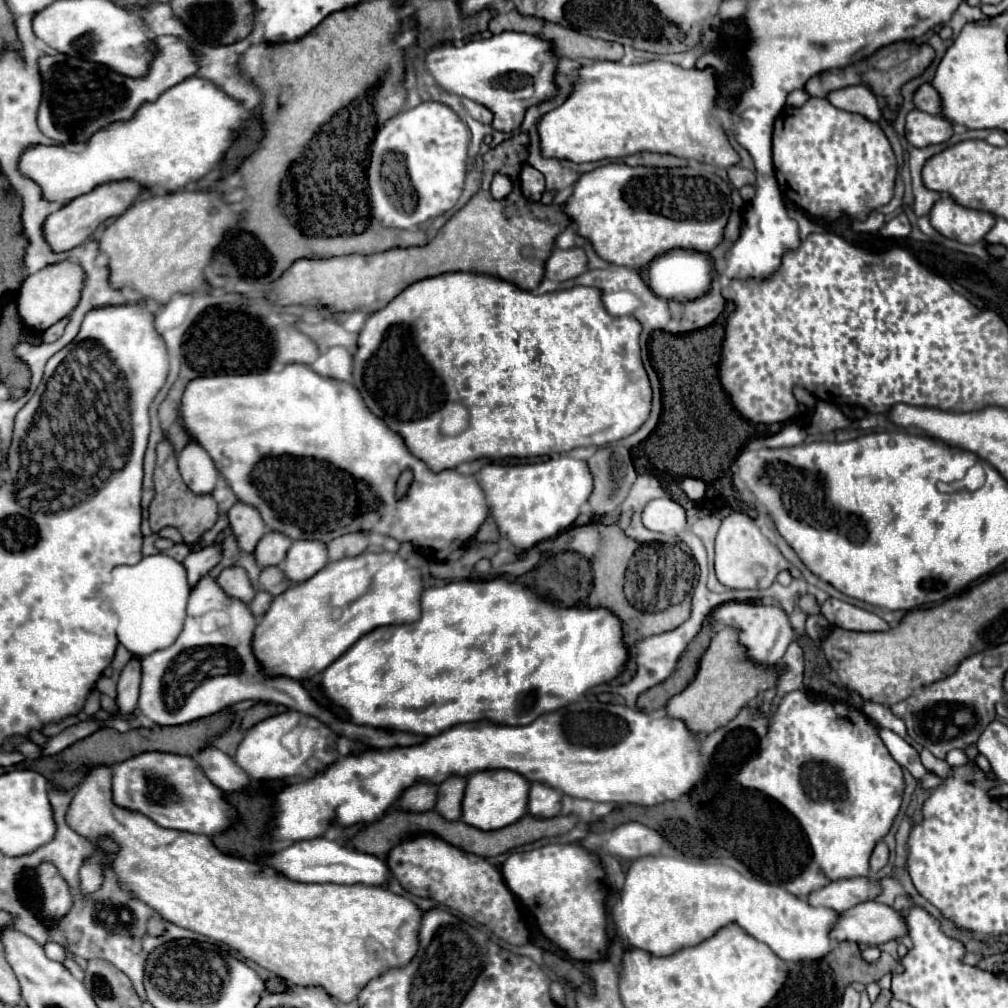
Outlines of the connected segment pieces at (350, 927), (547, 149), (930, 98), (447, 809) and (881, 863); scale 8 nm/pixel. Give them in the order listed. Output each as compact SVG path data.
M107 765L91 767L77 785L67 809L67 825L93 845L103 837L113 839L119 849L113 855L111 869L117 875L119 887L155 909L165 921L229 945L245 959L255 961L291 985L321 985L331 997L349 1003L357 999L359 991L373 977L379 977L385 969L407 965L413 953L417 953L417 925L423 911L413 901L361 883L299 883L271 867L221 853L205 835L159 827L143 813L119 807L113 801L111 767Z
M599 61L581 69L581 81L561 107L545 113L539 123L541 151L545 157L569 159L575 163L619 159L641 151L673 153L683 159L695 159L707 165L733 167L741 161L739 153L731 147L721 121L713 117L717 109L717 77L711 67L683 69L667 61L647 61L639 65L621 65L611 61Z
M929 83L921 85L919 91L915 93L915 105L917 105L917 109L931 113L931 115L941 115L941 111L943 111L941 109L941 97L935 91L935 87Z
M459 775L447 777L441 783L441 793L437 797L435 811L439 811L449 821L461 819L461 801L463 801L465 785L467 785L467 777L459 777Z
M879 841L873 849L873 855L871 855L871 871L877 873L879 869L883 869L889 861L889 847L885 845L885 841Z

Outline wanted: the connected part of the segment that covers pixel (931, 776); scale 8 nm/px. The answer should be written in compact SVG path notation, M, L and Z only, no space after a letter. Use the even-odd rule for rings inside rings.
M877 727L877 729L879 729L879 735L881 735L883 743L885 743L891 755L893 755L893 759L895 759L901 767L909 769L909 771L913 773L913 777L923 783L925 789L937 787L937 785L943 783L941 777L937 777L935 773L931 773L931 771L927 771L927 769L923 767L923 763L921 763L921 759L919 759L919 753L917 753L903 737L899 737L897 733L893 733L893 731L889 731L889 729L883 729L883 727Z

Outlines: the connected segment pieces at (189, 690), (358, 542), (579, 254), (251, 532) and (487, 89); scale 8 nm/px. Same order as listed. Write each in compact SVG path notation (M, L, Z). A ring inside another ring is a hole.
M205 575L191 589L187 619L177 641L151 655L141 657L141 695L139 711L157 725L183 725L207 715L213 715L239 701L273 701L289 709L315 715L325 721L333 731L349 739L359 739L373 749L411 747L423 743L425 737L403 731L385 731L367 725L353 725L339 721L333 713L321 709L299 681L285 675L265 675L251 649L251 639L257 627L247 603L225 595L219 583Z
M345 533L337 539L333 539L329 547L329 559L337 561L337 557L355 557L357 553L363 553L369 545L369 533Z
M581 247L555 249L547 261L545 277L553 281L567 281L587 271L587 253Z
M237 501L229 509L227 515L229 515L229 523L237 537L239 547L243 551L253 551L255 545L259 543L259 539L267 533L267 527L265 527L259 511L243 501Z
M503 31L499 35L493 35L489 39L481 41L469 41L465 45L441 45L427 53L425 57L425 69L435 77L435 81L449 93L473 99L494 113L492 127L499 131L512 133L519 129L525 111L531 105L539 105L547 99L551 99L559 87L555 83L557 69L559 69L561 57L555 55L553 43L545 41L541 37L529 35L529 33L515 33L515 31Z

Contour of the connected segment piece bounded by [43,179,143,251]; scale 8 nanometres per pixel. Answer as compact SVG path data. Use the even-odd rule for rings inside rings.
M127 179L127 181L111 181L111 183L97 185L93 191L75 197L73 201L55 209L47 217L45 227L43 227L47 243L53 247L53 251L69 251L69 249L85 243L87 239L91 239L97 233L97 229L101 225L105 225L107 219L123 215L129 209L129 205L141 195L141 191L143 191L143 187L137 181Z

